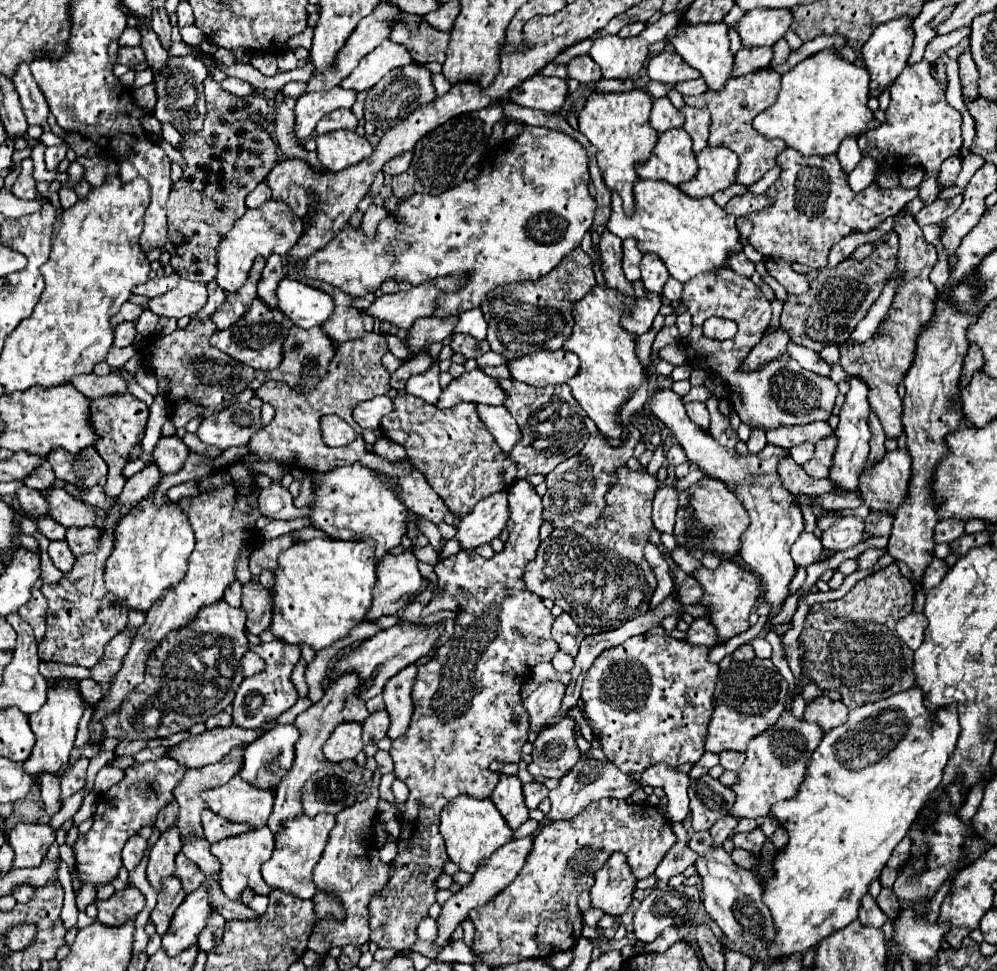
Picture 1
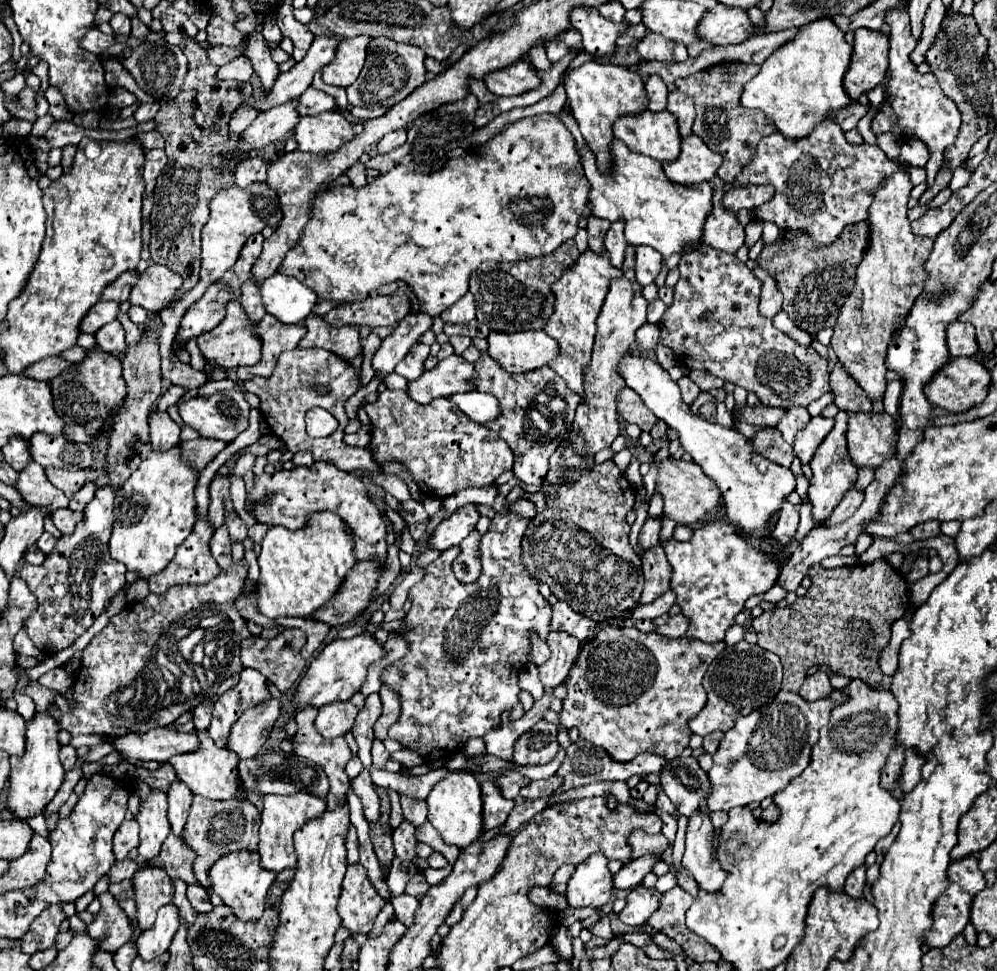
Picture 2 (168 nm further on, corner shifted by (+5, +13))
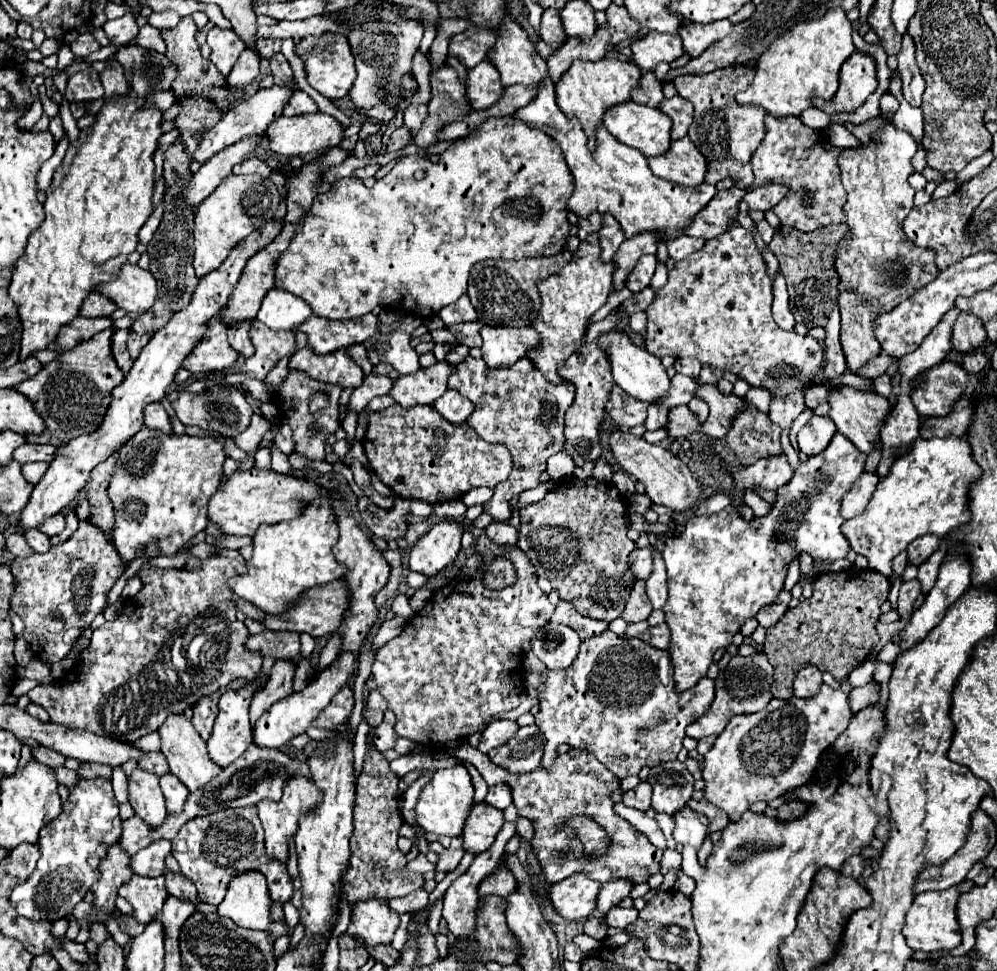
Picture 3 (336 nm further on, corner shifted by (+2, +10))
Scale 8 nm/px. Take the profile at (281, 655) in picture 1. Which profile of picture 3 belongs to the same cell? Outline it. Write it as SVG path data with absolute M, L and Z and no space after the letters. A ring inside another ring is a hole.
M248 682L238 690L228 690L220 696L218 716L214 732L208 740L208 752L218 766L226 768L252 744L252 732L248 732L248 704L258 692L256 682Z

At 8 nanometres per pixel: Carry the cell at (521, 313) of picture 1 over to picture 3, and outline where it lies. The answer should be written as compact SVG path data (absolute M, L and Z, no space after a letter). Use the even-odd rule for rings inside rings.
M564 250L562 254L550 258L526 258L526 260L484 260L472 266L468 280L468 298L472 300L478 320L484 326L532 326L542 308L542 298L538 294L538 280L546 280L572 262L574 252Z

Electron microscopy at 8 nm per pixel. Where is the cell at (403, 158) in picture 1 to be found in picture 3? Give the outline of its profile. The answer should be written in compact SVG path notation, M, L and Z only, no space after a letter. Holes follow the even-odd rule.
M402 126L402 128L398 128L398 130L390 136L390 142L388 142L388 152L402 150L408 142L410 142L410 130L408 130L406 126Z

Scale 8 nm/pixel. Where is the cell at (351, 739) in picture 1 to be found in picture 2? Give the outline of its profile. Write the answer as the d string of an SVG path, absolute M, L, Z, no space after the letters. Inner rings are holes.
M355 693L347 701L321 707L315 719L315 729L327 739L343 737L347 731L351 731L357 713L363 709L363 701L365 701L365 695Z

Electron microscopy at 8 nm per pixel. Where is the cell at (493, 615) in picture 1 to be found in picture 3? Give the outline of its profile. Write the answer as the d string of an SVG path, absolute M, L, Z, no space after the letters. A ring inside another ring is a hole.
M482 534L476 538L474 552L482 556L482 564L476 574L456 574L454 580L434 590L426 606L406 620L406 628L376 652L372 678L378 686L378 692L388 702L388 708L392 708L396 714L394 728L398 736L410 740L462 740L470 734L484 732L496 714L508 712L520 704L520 692L524 688L522 644L526 640L532 642L542 626L550 622L554 606L538 588L536 570L518 546L500 546ZM496 558L506 558L512 562L516 570L516 584L500 590L492 590L484 584L486 570Z

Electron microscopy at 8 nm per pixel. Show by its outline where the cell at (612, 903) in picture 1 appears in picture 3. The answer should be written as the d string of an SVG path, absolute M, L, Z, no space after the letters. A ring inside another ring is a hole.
M572 874L570 878L554 884L548 890L548 898L564 918L584 920L594 912L598 892L600 882L594 882L584 874Z

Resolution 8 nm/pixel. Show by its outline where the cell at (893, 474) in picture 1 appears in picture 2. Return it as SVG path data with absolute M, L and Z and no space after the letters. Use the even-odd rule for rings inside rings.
M851 413L847 421L849 455L857 467L879 467L895 453L895 421L889 413Z

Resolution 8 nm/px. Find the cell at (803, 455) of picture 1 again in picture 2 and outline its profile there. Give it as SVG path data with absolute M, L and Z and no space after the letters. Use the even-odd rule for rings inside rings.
M789 407L787 411L785 411L785 415L783 415L783 419L779 419L779 431L781 431L781 435L783 435L783 439L789 443L789 445L793 445L793 439L795 439L795 433L809 421L811 417L809 417L809 413L807 413L807 409L803 409L803 407Z

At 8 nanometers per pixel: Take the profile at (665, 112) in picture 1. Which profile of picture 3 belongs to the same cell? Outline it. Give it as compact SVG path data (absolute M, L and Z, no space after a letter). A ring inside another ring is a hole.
M644 72L642 74L642 80L640 80L640 88L634 88L632 90L632 102L658 108L662 100L664 100L662 80L658 80L654 76L654 72Z

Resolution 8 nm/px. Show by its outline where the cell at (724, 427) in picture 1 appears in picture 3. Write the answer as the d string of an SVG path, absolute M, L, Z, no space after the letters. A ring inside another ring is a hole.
M676 406L668 414L668 430L670 430L670 436L674 436L674 438L688 436L694 432L700 432L702 422L688 406Z

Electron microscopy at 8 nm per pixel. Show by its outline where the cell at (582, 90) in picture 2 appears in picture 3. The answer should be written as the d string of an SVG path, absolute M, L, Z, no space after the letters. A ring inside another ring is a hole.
M602 58L598 62L574 60L570 70L564 72L560 82L556 84L556 102L560 110L568 116L578 116L580 124L588 136L588 146L596 150L596 128L602 126L606 110L616 104L630 102L630 90L640 86L642 70L632 62L622 62L616 58Z

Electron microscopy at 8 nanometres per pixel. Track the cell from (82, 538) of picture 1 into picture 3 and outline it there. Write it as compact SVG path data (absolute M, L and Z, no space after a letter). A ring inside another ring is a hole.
M56 514L56 516L48 518L48 520L46 520L46 522L40 526L40 530L42 530L44 534L48 534L48 536L60 534L64 528L66 528L66 520L64 520L64 514Z

